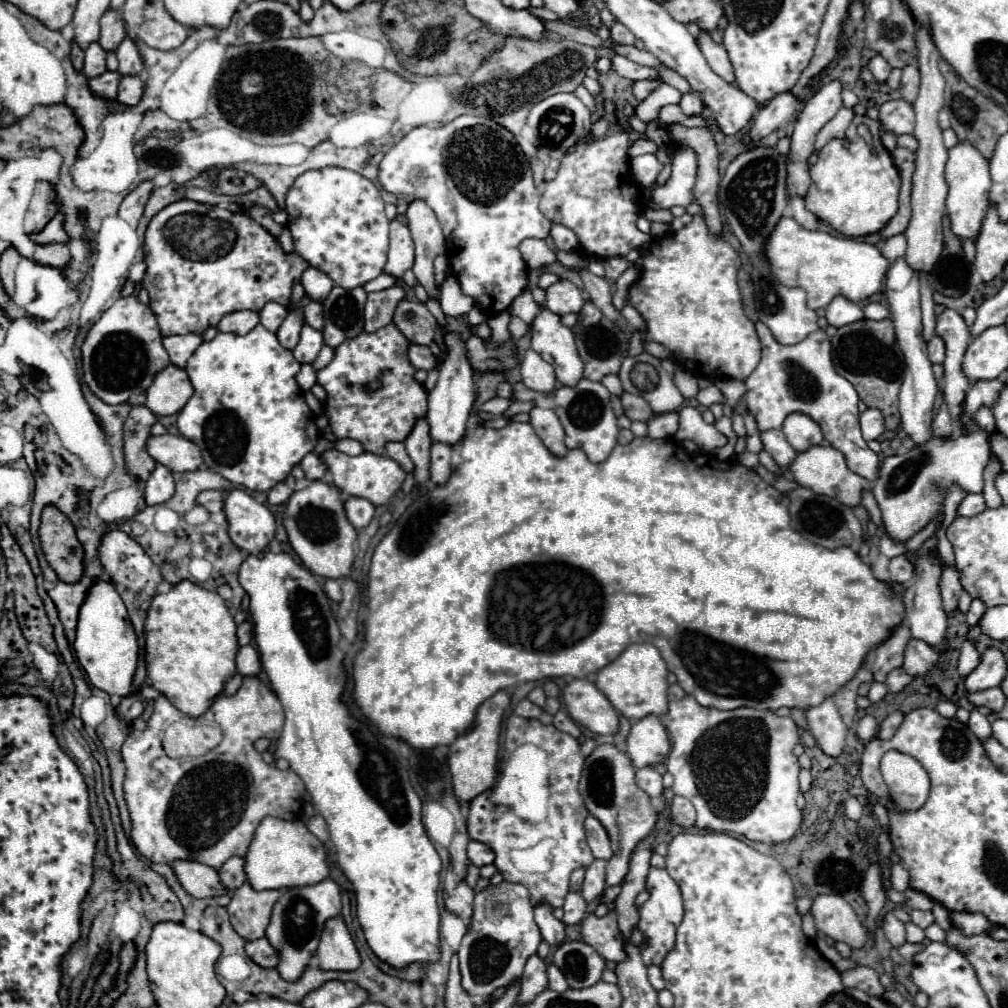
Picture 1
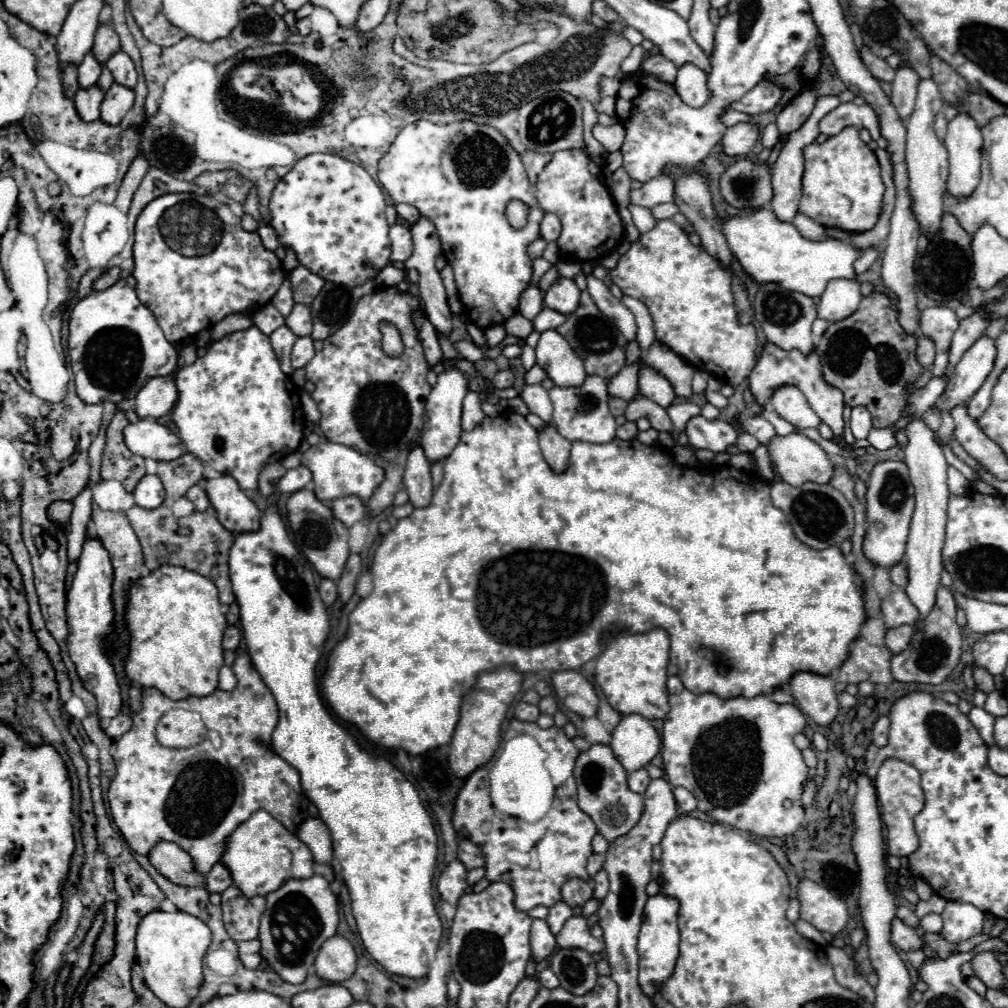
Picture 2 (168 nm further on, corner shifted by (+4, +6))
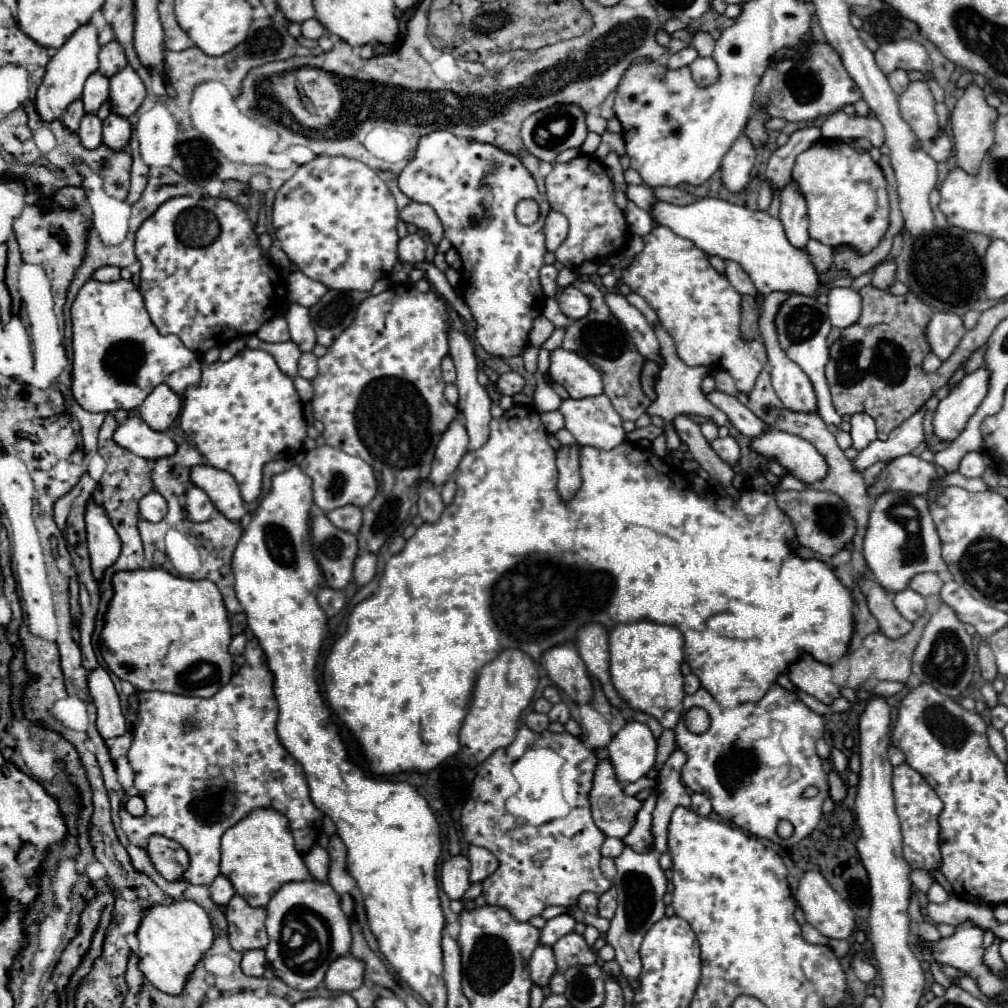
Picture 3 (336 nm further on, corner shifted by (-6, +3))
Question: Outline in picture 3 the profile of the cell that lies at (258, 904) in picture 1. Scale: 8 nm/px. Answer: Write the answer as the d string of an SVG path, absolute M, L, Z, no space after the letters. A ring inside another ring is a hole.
M234 894L234 898L226 904L228 918L228 936L230 944L238 952L266 948L268 936L264 928L266 910L250 906L242 896Z

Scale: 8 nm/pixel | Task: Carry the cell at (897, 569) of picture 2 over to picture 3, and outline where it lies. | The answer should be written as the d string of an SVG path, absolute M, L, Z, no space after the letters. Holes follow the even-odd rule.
M922 572L922 574L916 574L910 584L908 584L914 592L922 594L922 596L932 596L932 594L938 594L940 588L942 588L942 580L938 578L938 574L934 572Z

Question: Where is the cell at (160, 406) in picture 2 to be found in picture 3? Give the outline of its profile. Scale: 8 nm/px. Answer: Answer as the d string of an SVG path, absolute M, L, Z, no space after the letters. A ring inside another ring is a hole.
M166 384L156 386L144 404L138 408L140 418L158 432L164 432L180 414L182 398Z

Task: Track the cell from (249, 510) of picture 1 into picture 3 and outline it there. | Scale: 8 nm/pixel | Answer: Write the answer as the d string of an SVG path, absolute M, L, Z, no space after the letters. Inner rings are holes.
M194 466L190 478L198 488L202 488L208 494L212 504L232 522L240 522L248 514L238 484L228 472L218 470L214 466Z

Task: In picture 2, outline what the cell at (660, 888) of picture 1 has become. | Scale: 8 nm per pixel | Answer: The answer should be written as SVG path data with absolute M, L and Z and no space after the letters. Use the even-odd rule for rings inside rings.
M662 893L650 897L648 903L646 903L642 929L640 929L640 935L638 935L638 955L640 955L638 983L644 991L644 995L648 995L648 997L654 997L662 989L664 979L668 979L672 975L674 967L676 967L676 959L680 955L680 951L678 951L680 933L678 933L676 913L678 913L678 901L662 895Z

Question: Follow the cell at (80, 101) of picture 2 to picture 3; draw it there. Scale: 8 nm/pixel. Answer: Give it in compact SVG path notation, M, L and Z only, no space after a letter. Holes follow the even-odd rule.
M84 114L80 128L78 128L78 136L84 148L96 148L102 144L102 120L96 114Z

